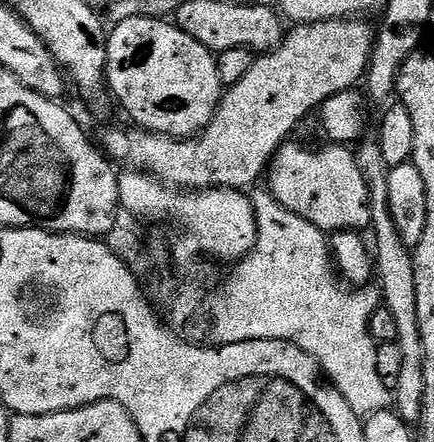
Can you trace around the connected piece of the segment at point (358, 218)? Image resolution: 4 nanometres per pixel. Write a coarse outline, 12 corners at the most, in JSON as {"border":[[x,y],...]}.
{"border":[[282,144],[273,197],[326,234],[368,229],[365,172],[345,146]]}

